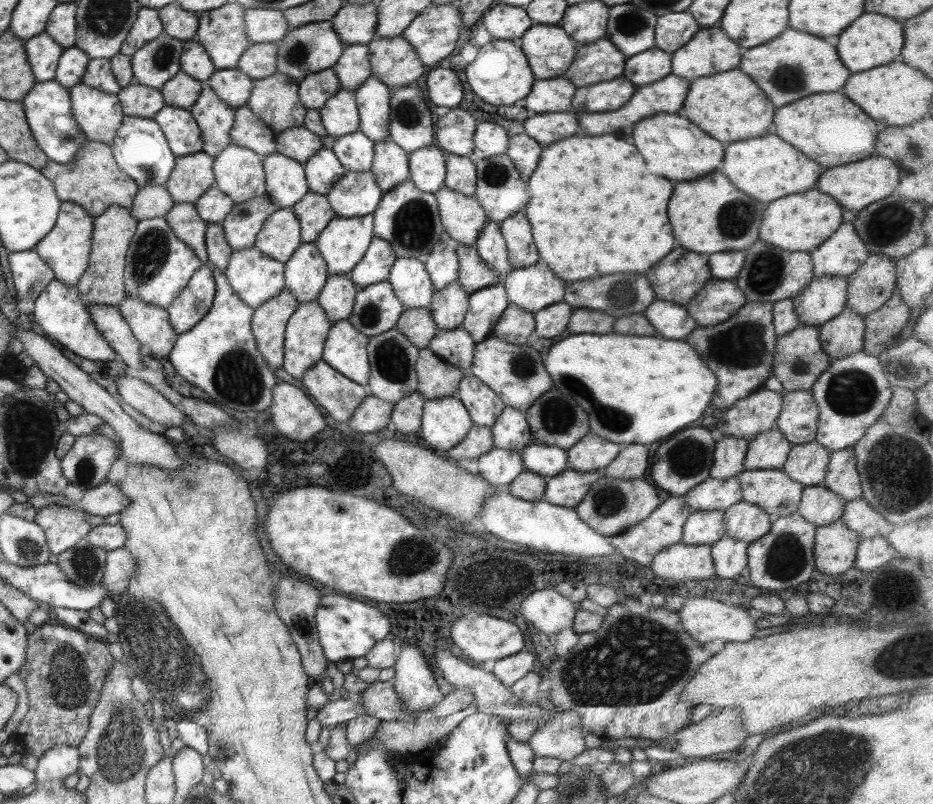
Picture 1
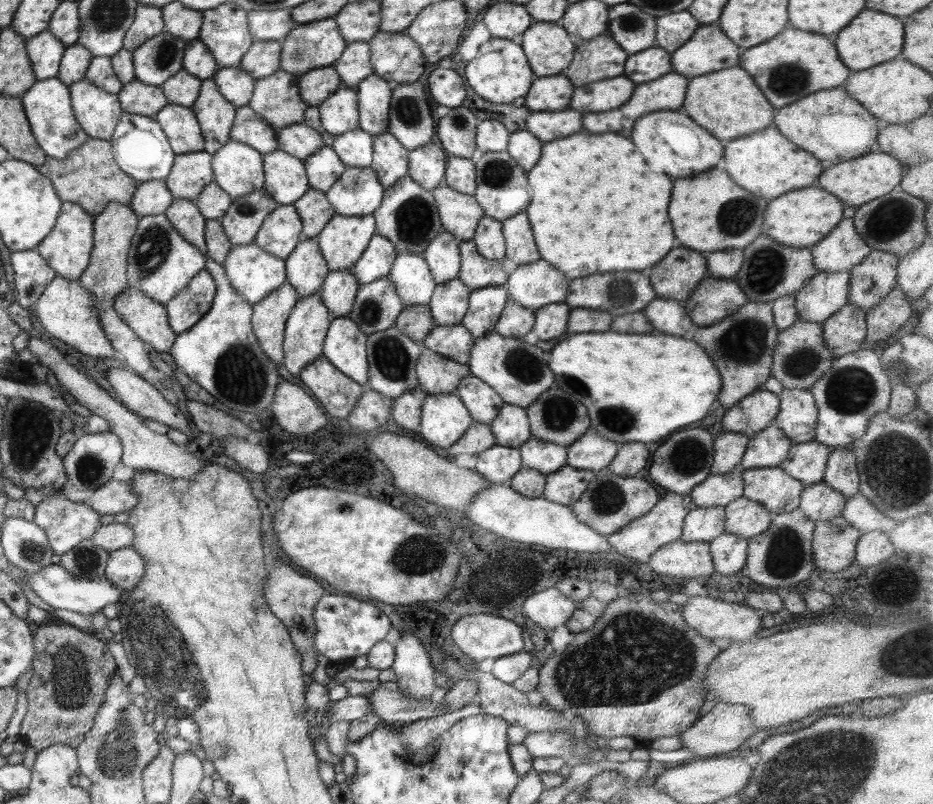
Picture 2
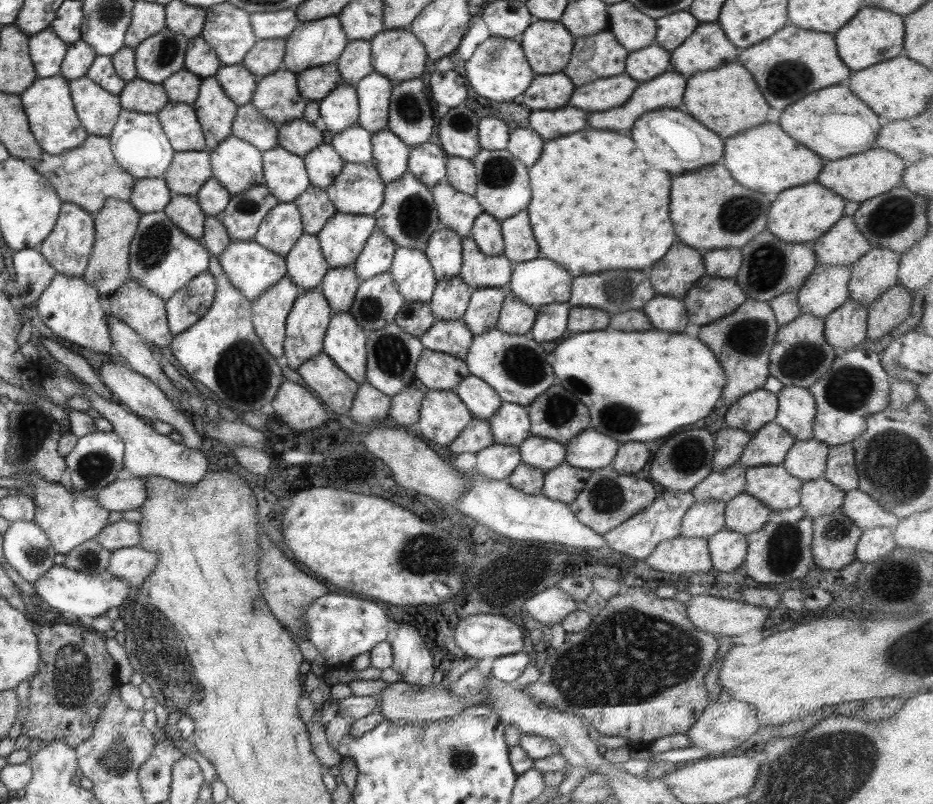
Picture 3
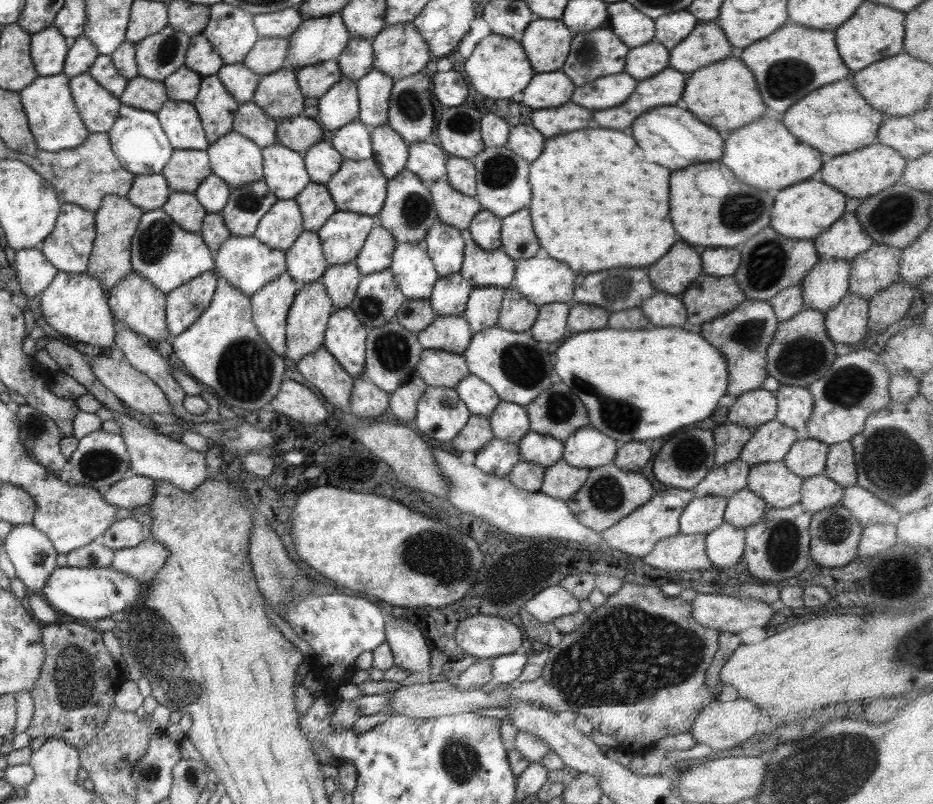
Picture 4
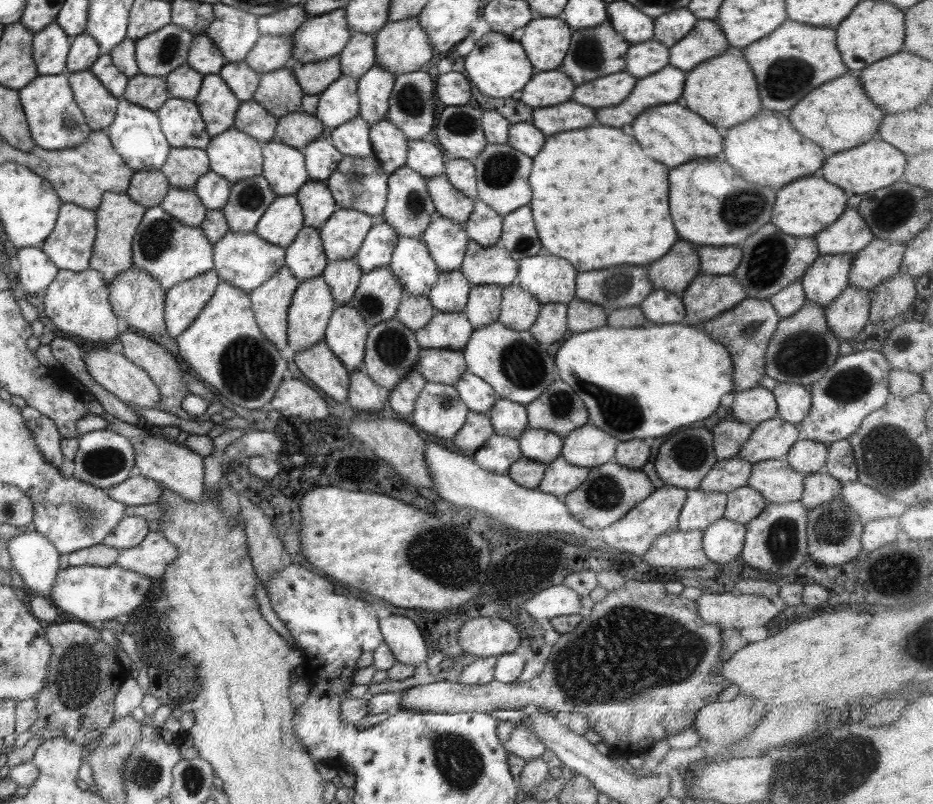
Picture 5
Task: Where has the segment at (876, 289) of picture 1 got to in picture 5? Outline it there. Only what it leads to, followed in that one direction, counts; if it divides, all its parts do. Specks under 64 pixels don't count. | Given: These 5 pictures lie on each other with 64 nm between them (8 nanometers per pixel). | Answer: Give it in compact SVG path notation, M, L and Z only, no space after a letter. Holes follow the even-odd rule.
M874 237L864 249L853 254L848 286L871 292L902 269L900 264L904 250L901 243Z

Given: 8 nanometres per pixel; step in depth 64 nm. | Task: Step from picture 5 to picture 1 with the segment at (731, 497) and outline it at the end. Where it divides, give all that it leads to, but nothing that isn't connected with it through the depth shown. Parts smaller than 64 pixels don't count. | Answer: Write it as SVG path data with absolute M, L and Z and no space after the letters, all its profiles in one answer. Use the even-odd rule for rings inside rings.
M737 502L723 513L725 537L750 543L769 531L771 522L761 508L747 502Z

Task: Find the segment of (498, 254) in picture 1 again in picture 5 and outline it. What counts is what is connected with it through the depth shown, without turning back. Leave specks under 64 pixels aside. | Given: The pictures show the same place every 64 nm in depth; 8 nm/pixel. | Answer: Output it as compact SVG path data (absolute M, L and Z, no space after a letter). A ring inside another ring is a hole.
M474 200L473 211L464 223L466 236L479 246L489 247L499 245L502 217L489 205Z

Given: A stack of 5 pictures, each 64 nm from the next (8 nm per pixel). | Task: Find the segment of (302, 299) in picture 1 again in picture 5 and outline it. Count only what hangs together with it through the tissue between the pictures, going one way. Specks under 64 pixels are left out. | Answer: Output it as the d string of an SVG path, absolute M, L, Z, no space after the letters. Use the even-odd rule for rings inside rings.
M301 228L284 249L284 265L299 282L321 275L326 262L319 231L315 228Z

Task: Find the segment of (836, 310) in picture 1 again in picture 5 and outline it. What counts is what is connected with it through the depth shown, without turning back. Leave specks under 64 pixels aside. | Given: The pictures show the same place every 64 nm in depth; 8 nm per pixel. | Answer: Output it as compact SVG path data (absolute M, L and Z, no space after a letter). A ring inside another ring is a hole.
M853 254L819 255L805 269L800 283L805 300L825 308L848 286L848 274Z

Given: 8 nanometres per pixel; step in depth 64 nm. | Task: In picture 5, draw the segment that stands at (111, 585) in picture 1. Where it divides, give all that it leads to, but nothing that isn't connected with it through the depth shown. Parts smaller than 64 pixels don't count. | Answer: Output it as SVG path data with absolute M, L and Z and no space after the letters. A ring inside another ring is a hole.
M154 531L147 533L137 546L119 549L114 565L153 580L165 573L174 558L175 547L161 533Z

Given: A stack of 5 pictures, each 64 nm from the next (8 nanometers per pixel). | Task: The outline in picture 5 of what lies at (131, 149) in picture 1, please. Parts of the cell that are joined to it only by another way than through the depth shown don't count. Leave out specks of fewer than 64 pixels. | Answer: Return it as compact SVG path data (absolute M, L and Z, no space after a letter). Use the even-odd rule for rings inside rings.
M118 99L113 122L105 127L104 133L109 138L113 150L131 170L152 171L161 168L167 159L170 146L160 129L160 122L156 113L141 106Z

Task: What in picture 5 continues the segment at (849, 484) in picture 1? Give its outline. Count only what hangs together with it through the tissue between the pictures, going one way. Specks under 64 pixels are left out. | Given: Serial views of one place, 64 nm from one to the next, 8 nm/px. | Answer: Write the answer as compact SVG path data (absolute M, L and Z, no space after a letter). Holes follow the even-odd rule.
M847 439L833 442L827 446L828 456L823 471L839 481L840 484L853 482L857 478L852 448Z

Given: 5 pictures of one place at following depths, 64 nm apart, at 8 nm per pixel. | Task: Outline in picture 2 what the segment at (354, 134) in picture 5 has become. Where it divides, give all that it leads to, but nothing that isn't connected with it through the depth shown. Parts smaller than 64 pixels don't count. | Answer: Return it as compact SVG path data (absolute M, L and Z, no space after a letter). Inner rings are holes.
M359 127L334 136L331 148L347 167L369 167L372 162L372 137Z

